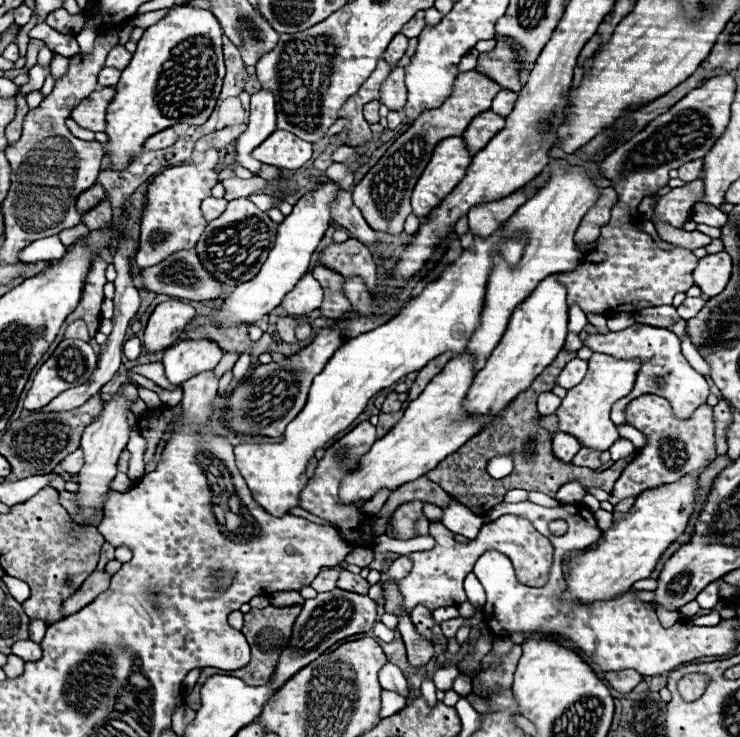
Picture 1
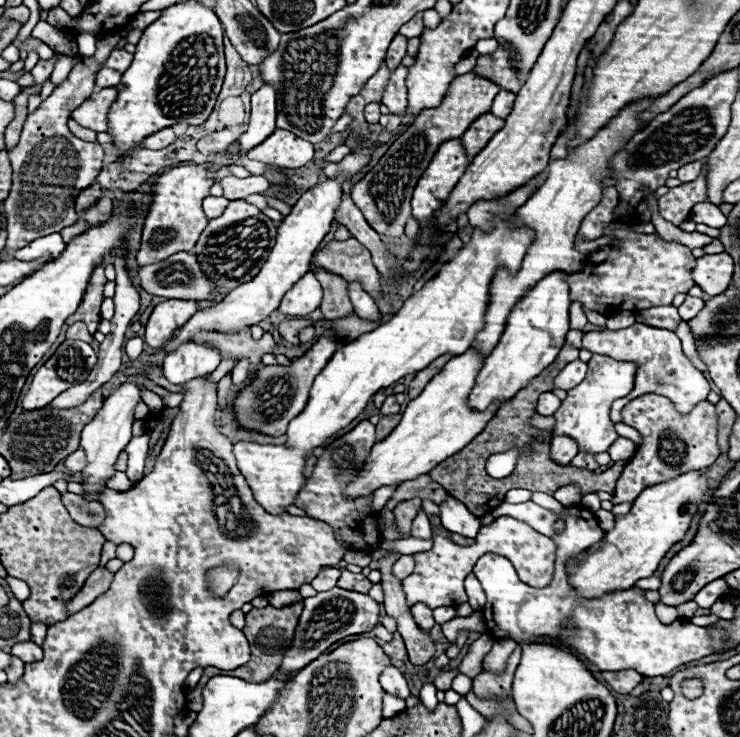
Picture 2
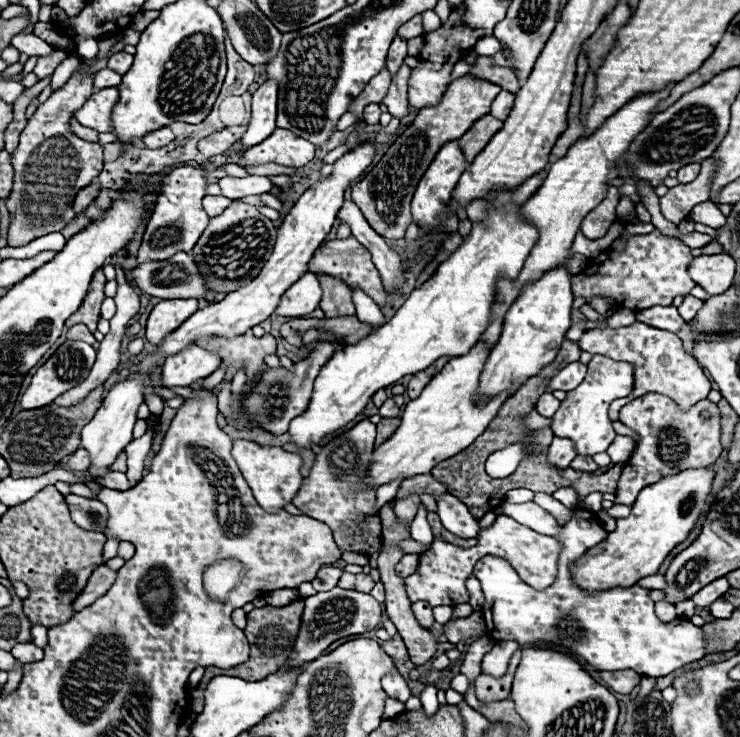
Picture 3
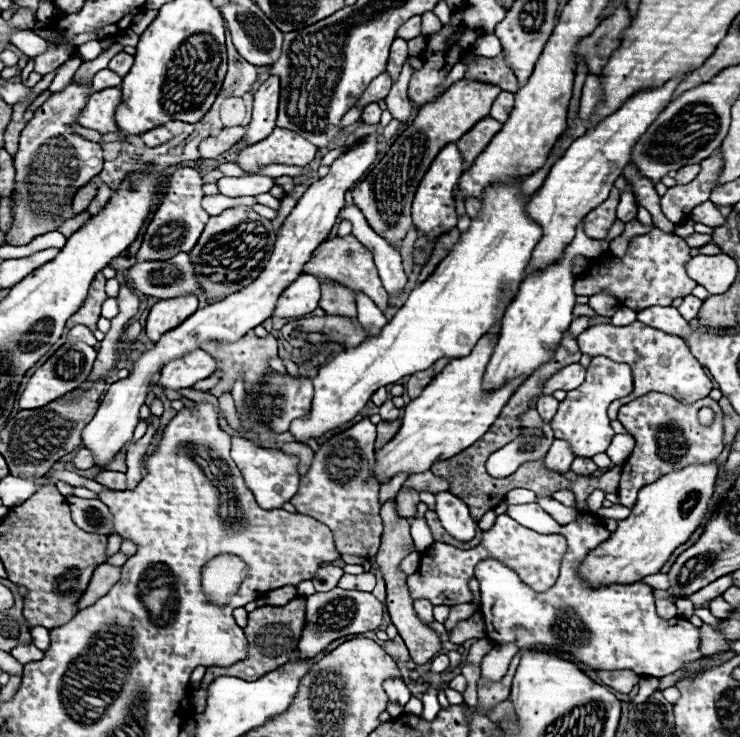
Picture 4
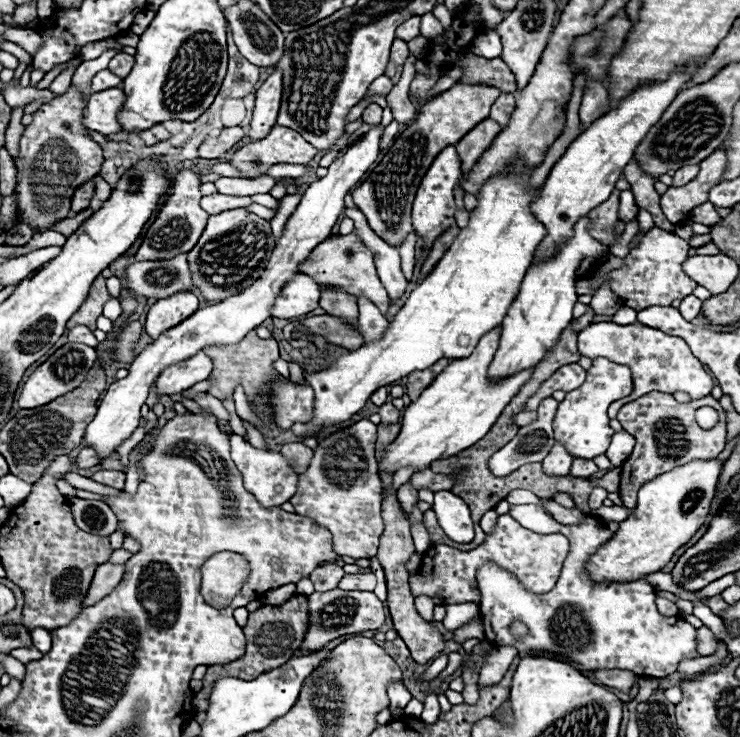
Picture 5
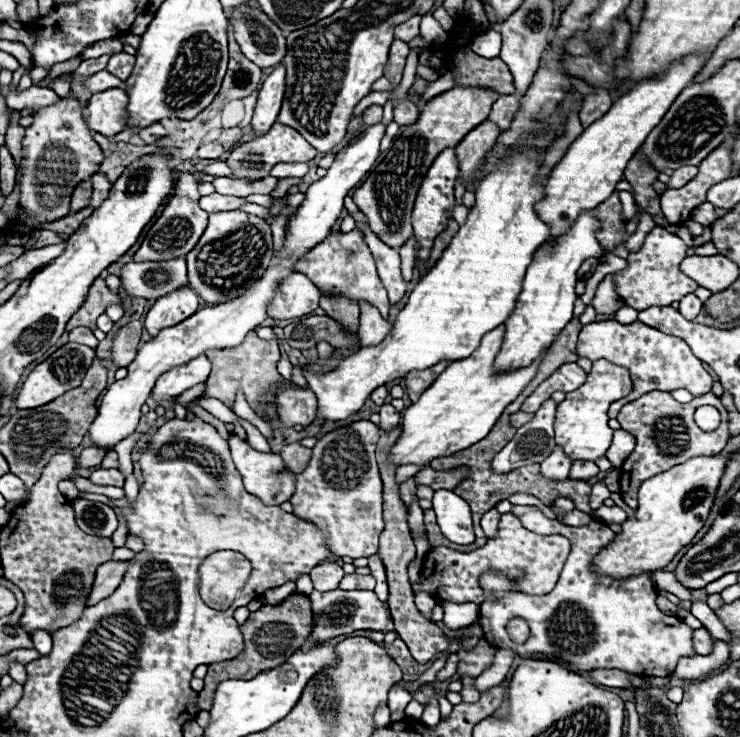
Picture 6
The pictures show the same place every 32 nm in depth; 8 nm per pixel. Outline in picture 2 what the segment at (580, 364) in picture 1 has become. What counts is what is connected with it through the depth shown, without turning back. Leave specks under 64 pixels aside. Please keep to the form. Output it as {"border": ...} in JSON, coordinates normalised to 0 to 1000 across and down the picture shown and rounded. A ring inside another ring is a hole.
{"border":[[[776,488],[749,513],[749,526],[773,529],[778,521],[784,521],[784,516],[789,516],[789,510],[792,510],[792,494],[784,488]]]}

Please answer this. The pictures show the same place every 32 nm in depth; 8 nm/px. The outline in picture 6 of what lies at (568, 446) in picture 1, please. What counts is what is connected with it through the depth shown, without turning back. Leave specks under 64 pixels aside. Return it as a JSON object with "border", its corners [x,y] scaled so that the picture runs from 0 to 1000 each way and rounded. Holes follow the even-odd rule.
{"border":[[[751,605],[749,613],[730,630],[730,640],[735,649],[746,649],[746,651],[765,651],[768,640],[770,640],[770,624],[757,613],[757,608]]]}

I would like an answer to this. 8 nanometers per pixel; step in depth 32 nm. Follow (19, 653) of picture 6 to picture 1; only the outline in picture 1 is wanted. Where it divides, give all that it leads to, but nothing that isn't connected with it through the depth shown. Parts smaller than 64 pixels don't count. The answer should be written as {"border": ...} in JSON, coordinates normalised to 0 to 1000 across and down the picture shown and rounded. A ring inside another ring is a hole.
{"border":[[[27,868],[16,877],[16,887],[27,890],[32,898],[46,898],[57,893],[57,879],[43,868]]]}

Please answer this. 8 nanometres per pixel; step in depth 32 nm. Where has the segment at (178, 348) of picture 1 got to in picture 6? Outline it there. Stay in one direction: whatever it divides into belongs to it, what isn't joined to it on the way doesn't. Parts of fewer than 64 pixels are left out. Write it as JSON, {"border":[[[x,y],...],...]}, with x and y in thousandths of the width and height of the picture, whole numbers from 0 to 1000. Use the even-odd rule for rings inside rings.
{"border":[[[268,483],[265,488],[257,488],[243,499],[232,499],[230,505],[222,505],[222,510],[216,510],[216,516],[211,518],[211,524],[205,526],[205,540],[216,548],[219,543],[243,537],[254,526],[278,518],[281,505],[284,505],[284,491],[278,483]]]}

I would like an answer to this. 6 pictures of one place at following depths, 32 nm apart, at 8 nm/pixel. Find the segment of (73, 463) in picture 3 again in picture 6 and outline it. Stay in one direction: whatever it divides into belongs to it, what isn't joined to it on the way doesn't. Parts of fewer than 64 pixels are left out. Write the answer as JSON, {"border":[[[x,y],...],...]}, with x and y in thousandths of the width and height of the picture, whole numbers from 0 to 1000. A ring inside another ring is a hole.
{"border":[[[122,605],[122,608],[114,608],[108,621],[105,621],[105,632],[111,635],[119,635],[119,632],[132,632],[138,627],[138,621],[143,619],[143,613],[138,608],[130,608],[130,605]]]}

